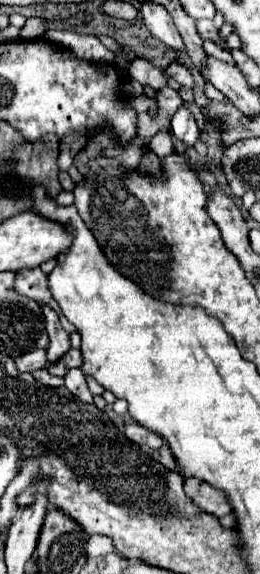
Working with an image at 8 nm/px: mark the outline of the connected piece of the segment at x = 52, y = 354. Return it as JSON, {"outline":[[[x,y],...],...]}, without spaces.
{"outline":[[[42,306],[42,312],[46,320],[46,330],[50,336],[50,348],[48,348],[48,364],[50,364],[70,350],[70,334],[64,332],[64,328],[60,326],[58,314],[50,306]]]}

